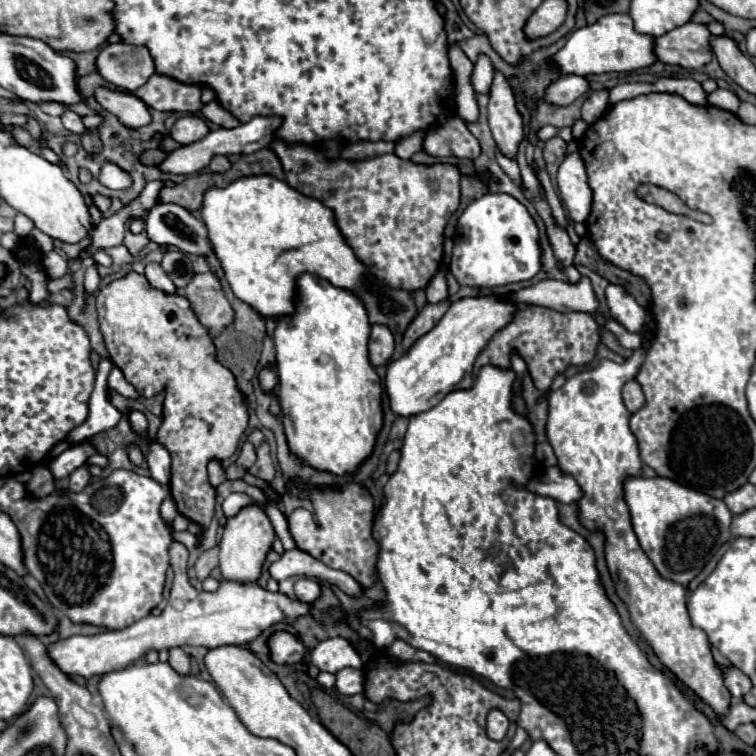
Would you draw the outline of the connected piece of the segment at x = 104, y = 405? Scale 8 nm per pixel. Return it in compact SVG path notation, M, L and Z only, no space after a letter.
M106 359L100 361L98 373L96 373L94 393L90 397L90 415L88 415L88 421L84 425L72 429L66 435L66 441L68 443L82 443L82 441L90 439L96 433L114 427L120 421L122 413L116 411L112 407L112 403L106 399L106 379L108 379L110 369L112 369L112 363L110 361L106 361Z

